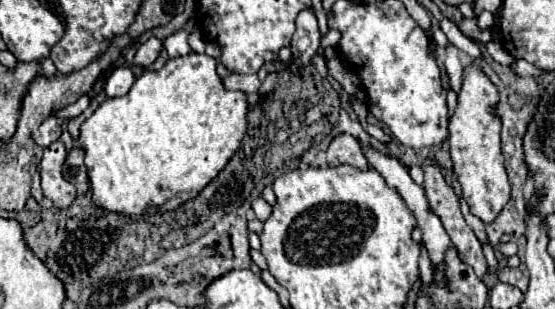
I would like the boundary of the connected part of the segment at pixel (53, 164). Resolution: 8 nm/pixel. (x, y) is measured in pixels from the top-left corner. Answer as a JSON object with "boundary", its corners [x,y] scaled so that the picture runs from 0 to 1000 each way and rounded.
{"boundary":[[[103,453],[81,479],[74,518],[74,608],[81,641],[88,641],[99,673],[124,673],[139,634],[135,602],[114,576],[117,505],[117,472]]]}

